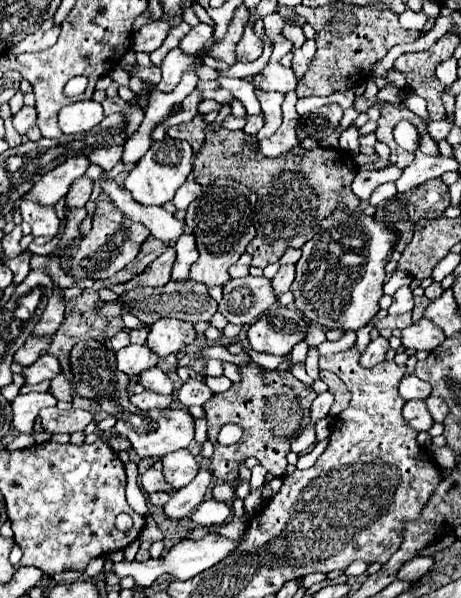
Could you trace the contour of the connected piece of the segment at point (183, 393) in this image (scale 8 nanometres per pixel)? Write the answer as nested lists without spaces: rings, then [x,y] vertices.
[[[189,379],[187,383],[183,383],[183,387],[179,389],[179,401],[185,407],[191,405],[203,405],[209,397],[211,397],[211,389],[205,385],[205,381],[197,381],[197,379]]]

